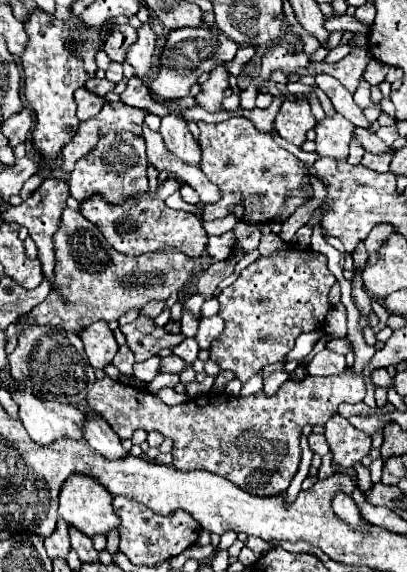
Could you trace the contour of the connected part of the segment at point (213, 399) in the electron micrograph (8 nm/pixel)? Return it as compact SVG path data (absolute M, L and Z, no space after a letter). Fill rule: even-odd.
M346 369L346 373L334 377L308 375L302 381L288 379L272 397L264 393L252 397L206 393L182 405L168 407L158 395L146 389L104 377L92 385L86 405L104 417L120 439L130 439L136 429L160 431L164 437L170 437L174 441L172 463L180 471L202 469L218 473L242 489L280 489L284 493L300 465L302 427L308 423L326 423L340 403L358 403L364 395L364 377Z

